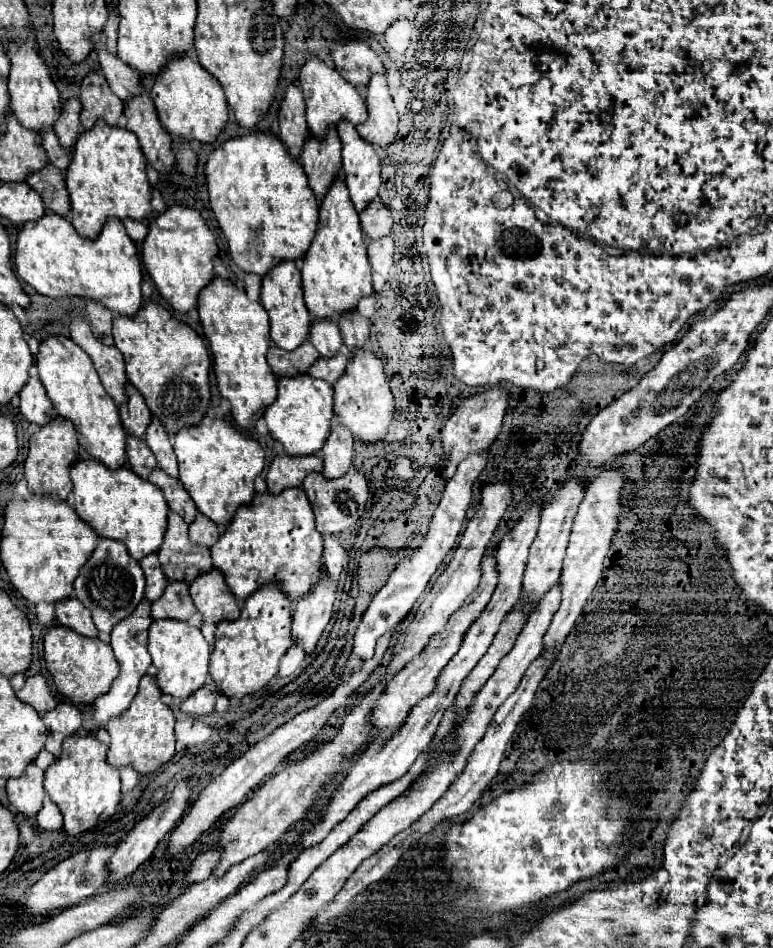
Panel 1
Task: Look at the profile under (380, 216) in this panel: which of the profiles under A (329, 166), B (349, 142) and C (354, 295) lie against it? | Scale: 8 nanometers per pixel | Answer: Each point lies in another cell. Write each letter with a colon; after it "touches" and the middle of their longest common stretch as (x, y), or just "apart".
A: apart
B: touches (366, 205)
C: touches (361, 228)

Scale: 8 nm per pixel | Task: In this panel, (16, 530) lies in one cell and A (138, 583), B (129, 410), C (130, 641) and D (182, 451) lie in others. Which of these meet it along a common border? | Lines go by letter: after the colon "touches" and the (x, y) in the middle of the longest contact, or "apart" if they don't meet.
A: touches (82, 566)
B: apart
C: apart
D: apart

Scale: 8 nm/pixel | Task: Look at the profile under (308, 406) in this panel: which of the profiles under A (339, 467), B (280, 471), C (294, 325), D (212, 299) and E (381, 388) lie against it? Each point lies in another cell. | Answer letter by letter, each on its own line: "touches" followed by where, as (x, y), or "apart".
A: touches (326, 439)
B: touches (298, 456)
C: apart
D: touches (274, 399)
E: touches (333, 404)

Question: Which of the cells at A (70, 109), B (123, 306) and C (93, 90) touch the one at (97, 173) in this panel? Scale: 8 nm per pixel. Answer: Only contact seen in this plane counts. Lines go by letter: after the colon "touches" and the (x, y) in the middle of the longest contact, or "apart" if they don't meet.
A: touches (75, 141)
B: touches (100, 231)
C: touches (98, 121)

